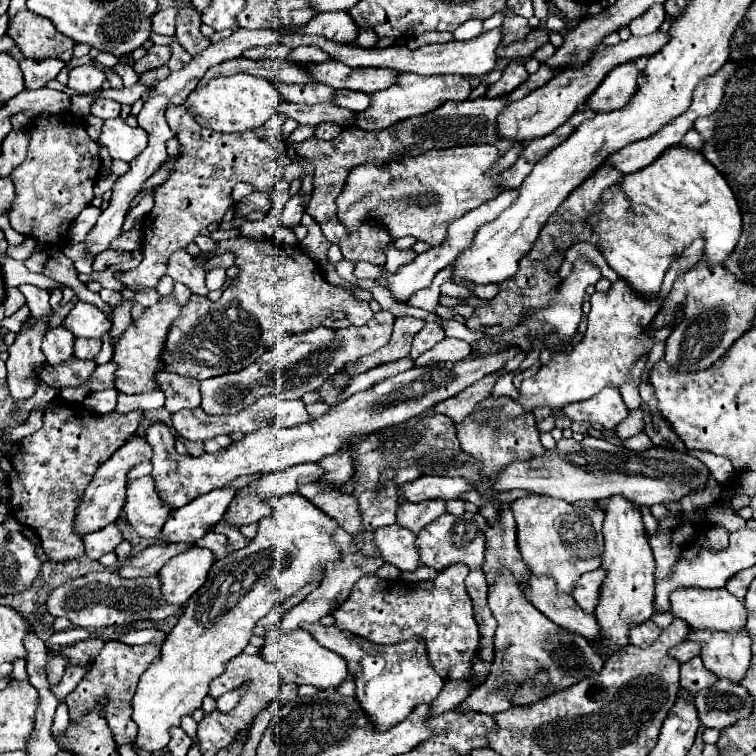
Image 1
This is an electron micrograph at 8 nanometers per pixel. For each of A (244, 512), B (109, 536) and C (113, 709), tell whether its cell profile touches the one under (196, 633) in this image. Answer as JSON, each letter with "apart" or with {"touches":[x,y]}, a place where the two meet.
{"A":{"touches":[268,514]},"B":"apart","C":{"touches":[134,694]}}

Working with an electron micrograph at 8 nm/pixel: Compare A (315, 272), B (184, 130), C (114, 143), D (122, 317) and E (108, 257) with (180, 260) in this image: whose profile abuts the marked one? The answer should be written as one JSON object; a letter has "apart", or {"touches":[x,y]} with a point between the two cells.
{"A":{"touches":[198,262]},"B":{"touches":[169,256]},"C":"apart","D":"apart","E":"apart"}

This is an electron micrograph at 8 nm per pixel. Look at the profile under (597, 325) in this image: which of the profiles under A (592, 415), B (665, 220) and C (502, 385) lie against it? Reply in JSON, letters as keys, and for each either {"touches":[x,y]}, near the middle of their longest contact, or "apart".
{"A":{"touches":[592,396]},"B":{"touches":[665,271]},"C":{"touches":[515,397]}}

